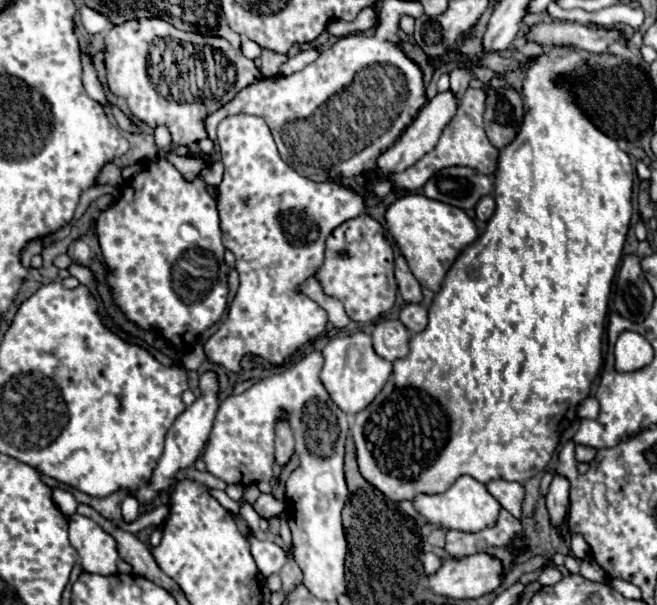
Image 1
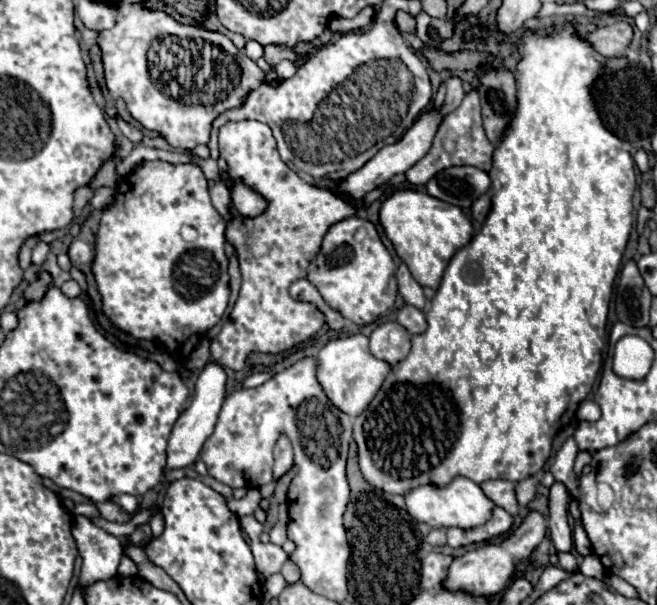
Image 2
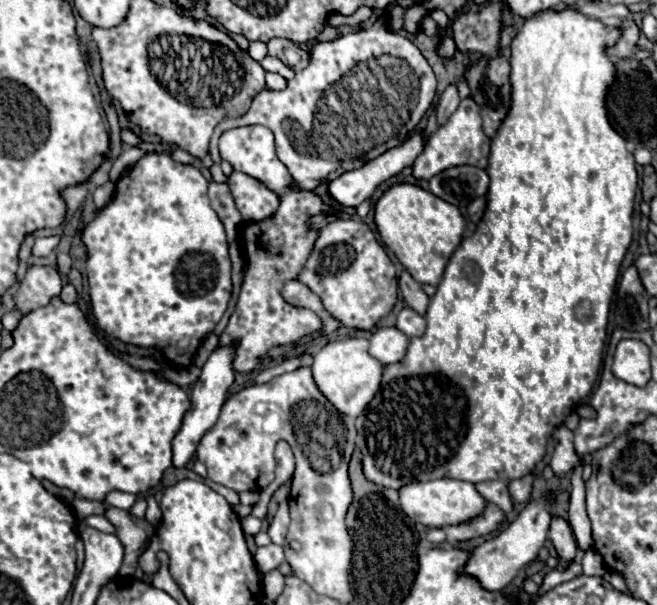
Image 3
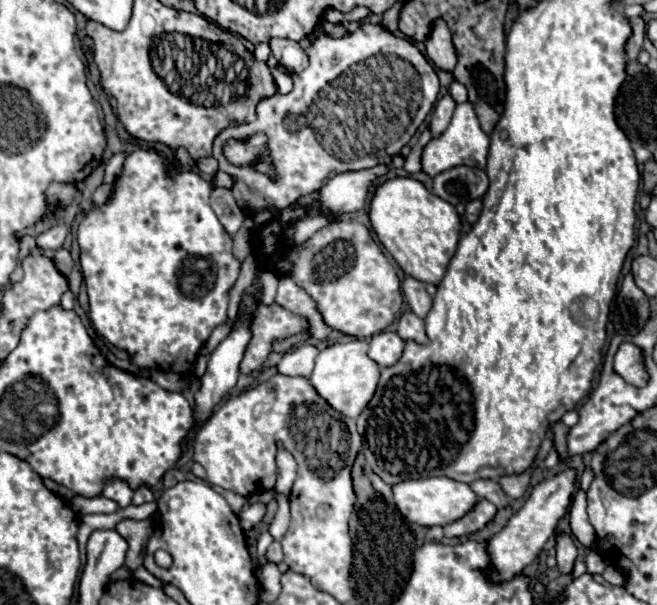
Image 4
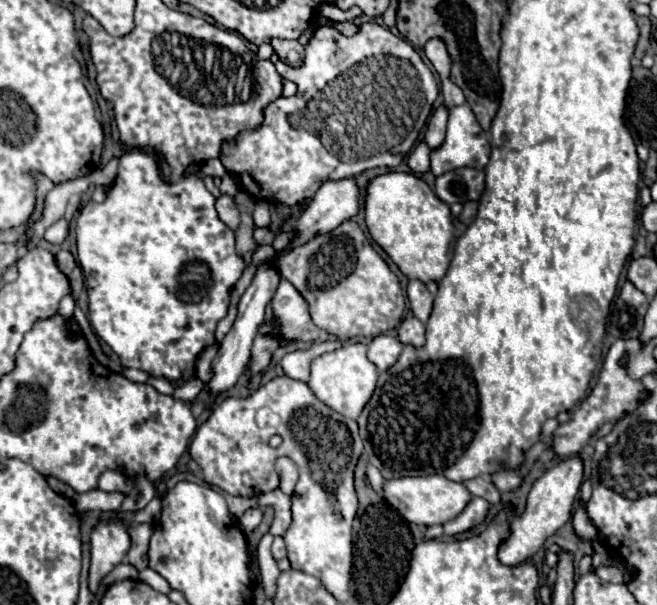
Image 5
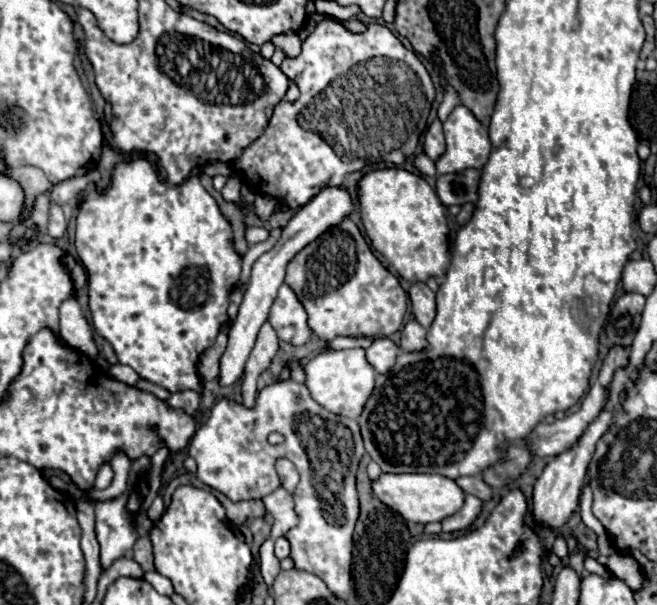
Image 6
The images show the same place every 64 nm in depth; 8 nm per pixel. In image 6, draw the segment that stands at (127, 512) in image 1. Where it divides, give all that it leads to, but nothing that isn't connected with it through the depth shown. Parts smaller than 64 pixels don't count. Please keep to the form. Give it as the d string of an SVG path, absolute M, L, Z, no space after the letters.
M104 462L102 466L100 466L100 470L98 470L98 474L96 474L96 482L94 482L94 486L96 488L100 488L100 490L104 490L104 488L108 488L108 484L112 482L112 468L110 468L110 464L108 462Z

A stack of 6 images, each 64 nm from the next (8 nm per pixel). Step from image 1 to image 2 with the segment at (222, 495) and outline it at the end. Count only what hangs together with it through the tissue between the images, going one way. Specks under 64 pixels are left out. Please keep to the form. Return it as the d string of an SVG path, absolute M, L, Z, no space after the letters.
M248 488L246 496L240 500L230 499L228 500L228 508L238 514L239 518L251 515L259 508L259 502L261 500L261 494L258 488Z

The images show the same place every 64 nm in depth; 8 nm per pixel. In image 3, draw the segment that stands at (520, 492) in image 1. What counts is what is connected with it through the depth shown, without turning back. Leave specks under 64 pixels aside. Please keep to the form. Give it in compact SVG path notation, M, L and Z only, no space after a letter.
M490 480L490 482L478 482L476 490L486 502L496 504L500 510L510 512L512 510L512 498L508 494L508 486L502 480Z

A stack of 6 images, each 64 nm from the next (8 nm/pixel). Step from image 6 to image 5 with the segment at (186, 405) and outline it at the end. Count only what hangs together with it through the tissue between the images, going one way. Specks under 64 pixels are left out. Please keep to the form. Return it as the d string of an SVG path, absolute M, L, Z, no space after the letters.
M194 378L194 380L190 380L188 384L176 388L176 390L174 390L174 398L176 398L176 400L182 400L182 402L186 402L186 404L192 404L192 402L196 400L196 396L200 394L202 388L204 388L204 384L200 384L200 380Z

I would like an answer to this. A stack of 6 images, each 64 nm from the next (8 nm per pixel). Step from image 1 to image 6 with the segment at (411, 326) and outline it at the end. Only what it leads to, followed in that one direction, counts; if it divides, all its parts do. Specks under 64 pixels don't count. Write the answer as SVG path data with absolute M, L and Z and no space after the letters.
M410 320L404 330L402 330L402 342L400 342L400 348L404 352L420 352L428 346L428 340L426 340L426 328L420 326L418 322Z

